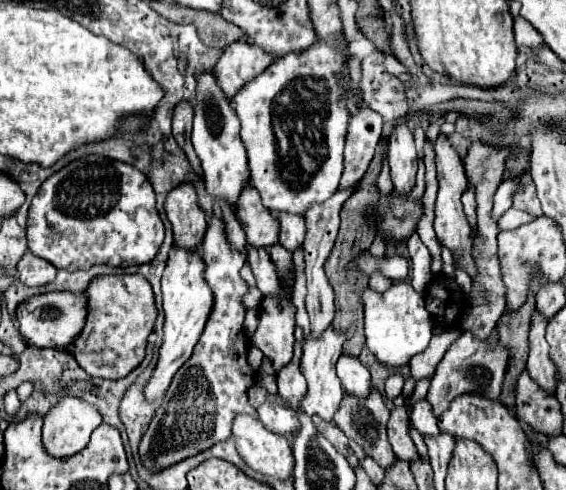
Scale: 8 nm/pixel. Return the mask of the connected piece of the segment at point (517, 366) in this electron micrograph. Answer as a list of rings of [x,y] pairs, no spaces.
[[[526,299],[526,303],[516,309],[516,311],[504,311],[502,317],[498,319],[498,331],[500,331],[500,339],[504,339],[504,345],[510,345],[510,353],[512,353],[512,367],[508,369],[506,381],[504,381],[504,389],[500,393],[500,401],[508,407],[514,405],[514,385],[516,379],[520,377],[520,373],[526,369],[526,357],[528,357],[528,331],[530,331],[530,311],[534,311],[536,305],[530,305],[530,301]]]

